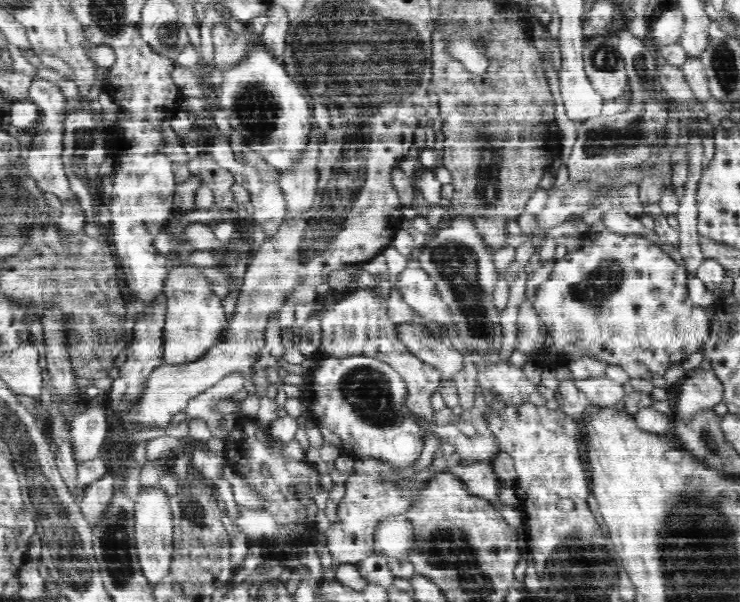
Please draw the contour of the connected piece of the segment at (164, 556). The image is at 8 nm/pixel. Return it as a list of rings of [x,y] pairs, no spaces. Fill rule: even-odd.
[[[159,482],[156,486],[146,486],[140,489],[134,498],[134,536],[136,546],[142,548],[146,554],[146,562],[142,562],[142,570],[150,578],[152,584],[158,584],[172,562],[172,550],[174,550],[174,515],[171,511],[168,492],[160,488]]]

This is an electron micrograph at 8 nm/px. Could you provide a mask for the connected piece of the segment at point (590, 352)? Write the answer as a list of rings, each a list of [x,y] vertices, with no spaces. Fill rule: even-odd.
[[[603,229],[601,232],[594,232],[585,242],[584,248],[569,251],[562,259],[556,260],[553,271],[547,280],[544,280],[530,298],[532,309],[540,317],[543,326],[544,345],[532,357],[537,361],[541,370],[548,369],[554,371],[562,365],[567,365],[574,359],[596,359],[601,360],[607,365],[621,366],[631,378],[647,378],[650,373],[663,375],[665,370],[672,364],[682,363],[690,354],[702,349],[705,340],[709,337],[709,320],[706,308],[698,306],[690,300],[686,286],[686,275],[684,269],[674,261],[667,253],[664,253],[658,245],[646,240],[642,235],[623,235]]]

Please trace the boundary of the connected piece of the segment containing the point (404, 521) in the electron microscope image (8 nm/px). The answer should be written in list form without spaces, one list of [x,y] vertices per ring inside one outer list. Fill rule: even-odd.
[[[405,513],[380,520],[374,528],[373,536],[376,554],[406,560],[414,548],[414,525]]]

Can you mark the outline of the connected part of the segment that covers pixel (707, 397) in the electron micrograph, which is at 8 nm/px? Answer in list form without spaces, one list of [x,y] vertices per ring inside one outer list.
[[[694,368],[680,380],[680,394],[674,416],[688,418],[695,409],[712,409],[723,402],[722,381],[711,368]]]

